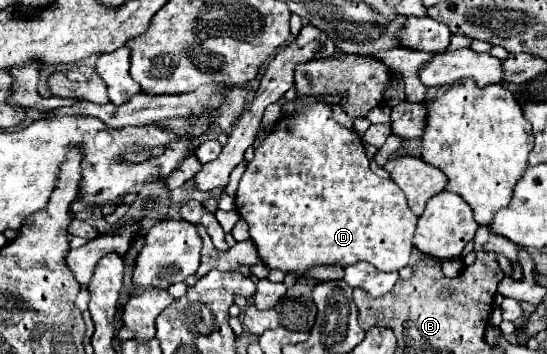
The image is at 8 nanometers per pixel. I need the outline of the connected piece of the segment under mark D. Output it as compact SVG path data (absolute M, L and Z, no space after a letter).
M314 101L310 105L300 107L294 115L282 117L274 125L270 135L264 137L260 147L256 147L256 151L254 151L254 159L246 165L246 171L240 179L238 193L236 193L236 211L250 225L250 237L256 243L258 255L264 261L264 265L268 265L270 269L282 269L284 273L294 273L294 275L300 275L308 267L314 267L314 265L340 263L340 265L346 267L346 265L352 265L352 263L358 263L358 261L368 261L380 271L400 271L410 261L410 253L412 253L412 247L414 247L412 239L414 239L414 231L416 231L416 225L418 225L418 217L408 209L408 203L404 201L404 191L394 181L380 179L378 175L372 173L370 159L366 157L366 147L364 147L362 137L356 133L356 129L352 129L352 127L348 129L348 127L340 125L334 119L332 105L326 103L326 101Z

